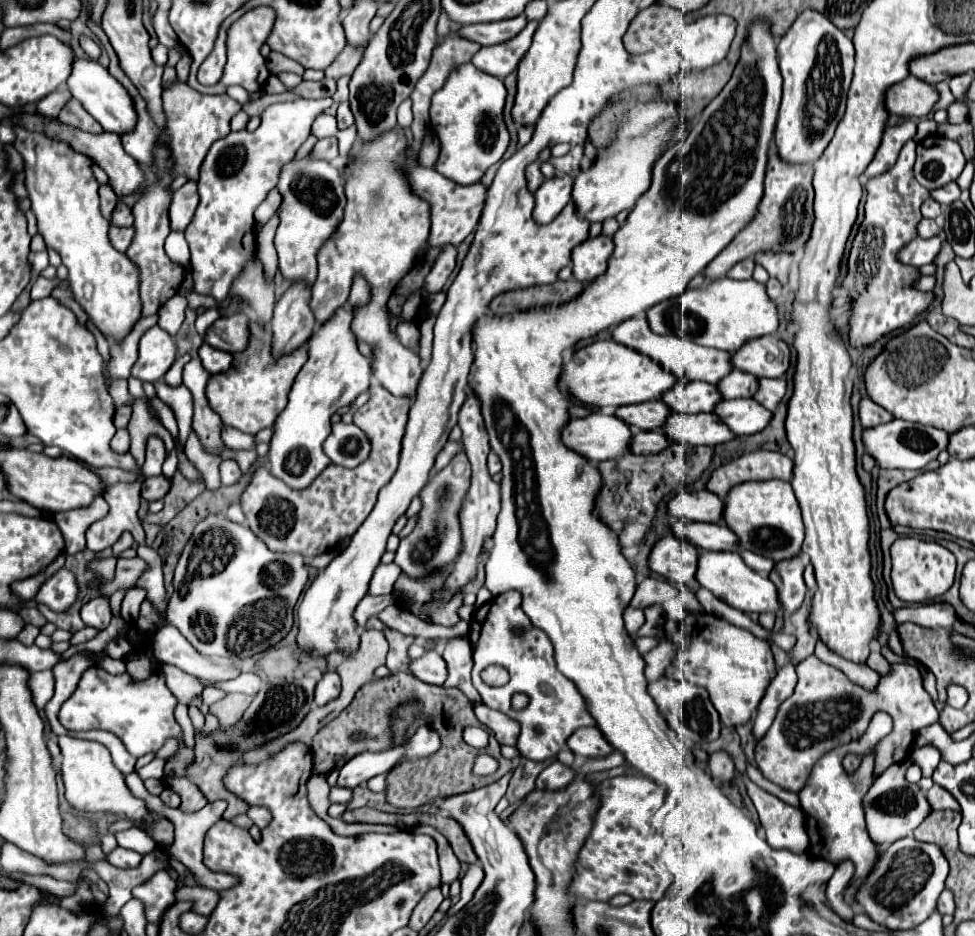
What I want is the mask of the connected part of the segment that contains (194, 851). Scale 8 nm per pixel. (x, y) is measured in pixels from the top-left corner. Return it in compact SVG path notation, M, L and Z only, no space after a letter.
M135 771L127 775L125 782L134 796L144 800L148 809L156 811L160 817L166 817L168 821L174 823L174 827L176 827L176 839L174 839L174 845L168 849L168 857L170 857L170 859L178 859L180 863L186 863L186 867L192 871L192 875L194 875L194 877L198 879L198 883L204 885L204 887L224 891L224 889L230 889L232 885L234 885L234 887L238 885L238 877L226 875L226 873L212 873L208 867L204 867L202 857L200 857L200 855L202 855L202 845L204 845L204 835L206 835L206 831L208 831L218 819L222 819L222 813L224 813L227 808L226 801L214 801L208 803L204 809L200 809L200 811L196 811L196 813L186 813L186 811L182 811L182 809L172 809L172 807L164 805L159 796L151 795L146 790L143 780Z

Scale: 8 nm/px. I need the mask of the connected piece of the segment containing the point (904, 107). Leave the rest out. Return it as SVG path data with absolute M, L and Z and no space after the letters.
M906 77L904 81L888 87L884 95L884 105L890 115L926 117L932 113L936 99L938 93L932 85L918 81L916 77Z

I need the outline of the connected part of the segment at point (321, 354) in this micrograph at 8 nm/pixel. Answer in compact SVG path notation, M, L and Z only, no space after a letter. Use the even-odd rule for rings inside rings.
M356 275L348 301L324 325L318 325L314 329L314 333L310 335L310 341L308 341L310 359L302 367L302 371L298 373L298 377L294 381L294 387L288 395L288 405L286 405L284 413L278 415L278 421L274 423L274 437L270 441L270 455L268 455L270 457L270 473L274 477L278 477L280 481L284 481L290 489L308 489L310 483L332 463L326 457L326 453L322 451L322 443L330 435L330 417L340 407L350 405L360 393L364 393L368 389L370 375L372 375L372 357L364 357L358 351L358 339L352 333L354 311L358 307L364 307L368 301L370 301L370 285L366 283L366 279L362 275Z

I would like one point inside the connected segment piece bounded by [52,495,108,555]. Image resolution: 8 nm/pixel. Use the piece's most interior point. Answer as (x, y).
(73, 523)

